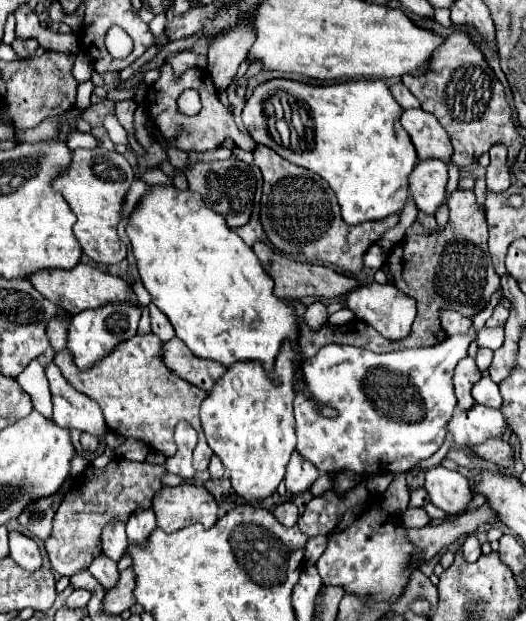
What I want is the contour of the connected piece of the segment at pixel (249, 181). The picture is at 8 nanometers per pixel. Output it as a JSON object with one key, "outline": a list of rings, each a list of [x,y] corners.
{"outline":[[[152,133],[169,151],[169,161],[171,165],[175,167],[181,167],[183,173],[187,175],[189,179],[189,191],[195,191],[195,193],[201,193],[203,201],[207,203],[207,207],[211,207],[213,211],[225,215],[227,219],[227,225],[231,229],[235,227],[241,227],[249,221],[249,215],[251,215],[251,209],[253,209],[253,197],[255,197],[255,187],[257,187],[257,177],[255,177],[255,169],[253,165],[247,165],[243,161],[237,161],[237,159],[227,159],[227,161],[213,161],[213,163],[193,163],[193,165],[187,165],[189,163],[189,155],[185,151],[179,151],[175,147],[169,147],[165,141],[160,137]]]}

